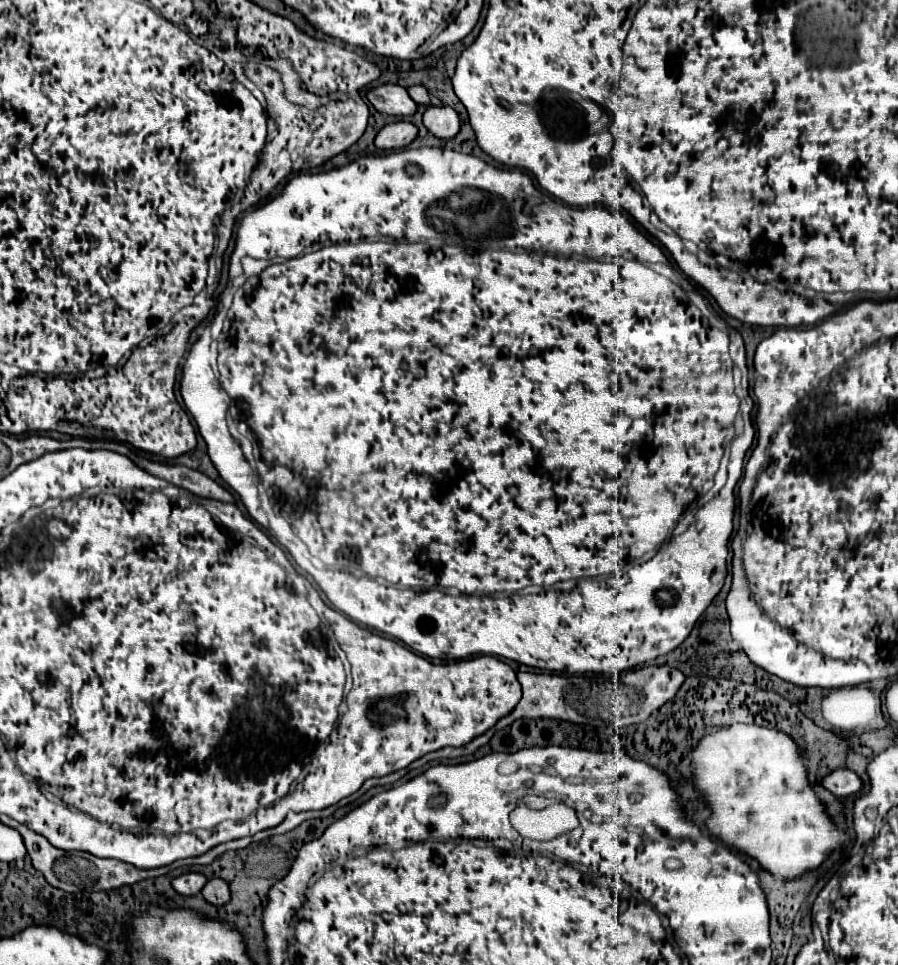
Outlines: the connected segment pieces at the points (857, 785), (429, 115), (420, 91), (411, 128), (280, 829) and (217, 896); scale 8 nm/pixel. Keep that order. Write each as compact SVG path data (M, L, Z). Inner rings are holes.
M841 768L841 770L835 770L833 774L829 774L823 782L823 786L827 790L831 790L835 796L839 798L845 798L845 796L851 796L851 794L857 794L863 790L863 782L861 778L853 772L853 770L847 770L847 768Z
M429 106L423 114L423 124L441 140L449 140L461 130L459 114L451 106Z
M411 86L409 88L409 96L417 102L417 104L429 104L429 92L425 86Z
M393 122L387 124L383 130L379 130L375 138L375 146L381 150L403 150L407 148L415 138L419 130L411 122Z
M327 808L327 810L321 810L321 812L289 812L289 814L285 816L285 820L275 828L275 834L285 834L285 832L297 828L301 822L305 822L305 820L309 820L309 818L323 818L323 816L331 814L333 810L335 810L335 808Z
M211 878L211 880L203 886L201 894L205 896L207 902L211 902L211 904L215 904L215 906L223 906L223 904L229 900L229 896L231 896L229 882L223 880L223 878Z

